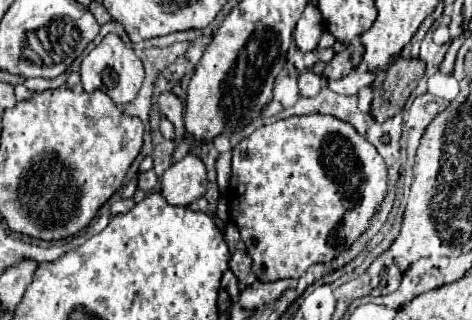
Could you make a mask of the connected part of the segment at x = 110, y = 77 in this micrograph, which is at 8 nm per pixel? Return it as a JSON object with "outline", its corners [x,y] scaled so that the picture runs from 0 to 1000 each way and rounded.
{"outline":[[[231,103],[218,116],[218,128],[172,191],[172,259],[176,259],[176,278],[184,291],[197,291],[197,284],[218,284],[227,291],[248,328],[265,328],[265,322],[278,322],[294,278],[299,278],[299,259],[303,259],[303,241],[307,241],[307,216],[303,216],[303,197],[299,184],[286,172],[286,159],[265,141],[256,128],[252,109],[244,103]]]}

